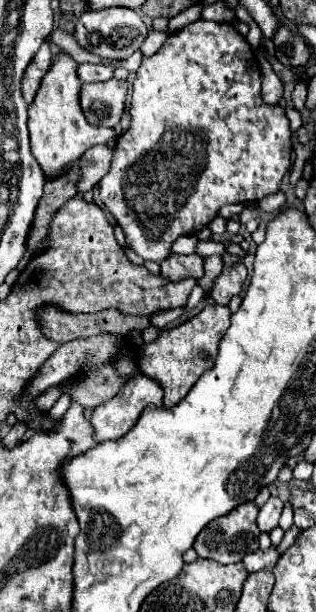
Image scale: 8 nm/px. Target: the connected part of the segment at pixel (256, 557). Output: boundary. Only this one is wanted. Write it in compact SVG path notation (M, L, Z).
M272 546L268 550L256 550L254 554L246 555L243 564L249 573L256 572L256 570L272 570L272 566L276 566L278 558L280 558L280 554Z

